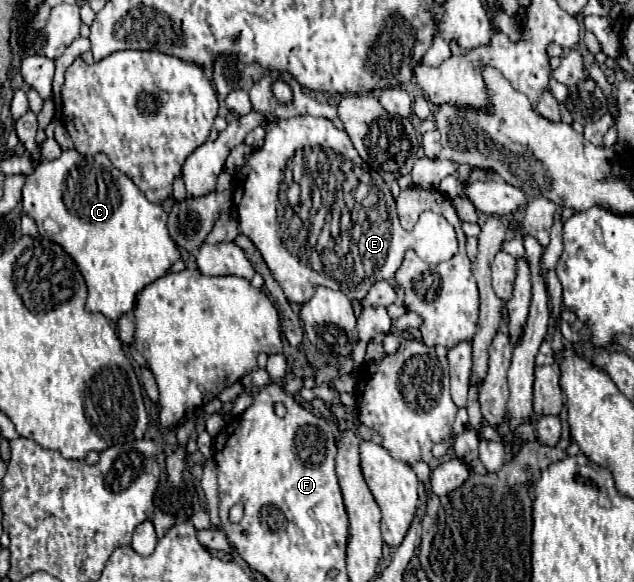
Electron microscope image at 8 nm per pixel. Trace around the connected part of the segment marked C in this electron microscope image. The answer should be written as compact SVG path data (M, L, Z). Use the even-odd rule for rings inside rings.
M76 149L62 151L54 161L42 161L26 179L22 189L24 213L36 221L42 237L58 243L78 265L80 273L88 285L88 311L98 311L110 321L118 321L122 313L132 313L136 303L136 293L166 275L174 261L180 259L178 247L166 229L166 211L158 203L150 203L144 193L134 185L130 177L118 171L104 157L104 181L98 183L98 169L94 159L76 153Z

